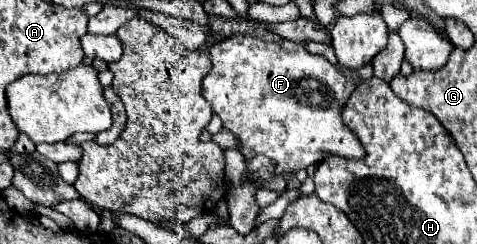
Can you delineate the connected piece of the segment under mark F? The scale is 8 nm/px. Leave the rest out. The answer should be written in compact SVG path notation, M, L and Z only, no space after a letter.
M235 35L215 43L211 49L213 69L203 79L203 97L213 107L213 113L221 117L223 127L233 131L241 139L245 153L249 151L267 155L277 163L275 175L285 171L307 169L313 163L323 161L327 155L341 155L347 159L361 159L363 147L357 137L341 123L341 105L349 99L355 83L345 79L323 55L309 53L303 45L283 41L265 43L261 39Z

